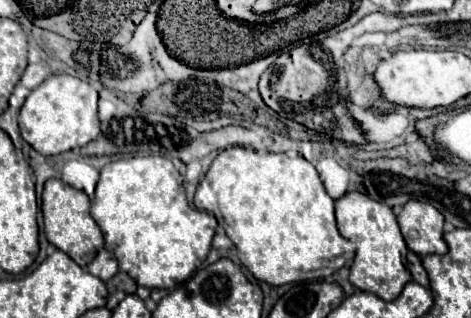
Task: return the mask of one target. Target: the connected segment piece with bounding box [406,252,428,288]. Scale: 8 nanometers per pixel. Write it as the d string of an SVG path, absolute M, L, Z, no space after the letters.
M408 252L406 258L408 258L408 270L412 274L412 280L414 282L420 282L426 288L428 286L428 274L426 274L422 262L420 262L420 256L414 254L414 252Z

